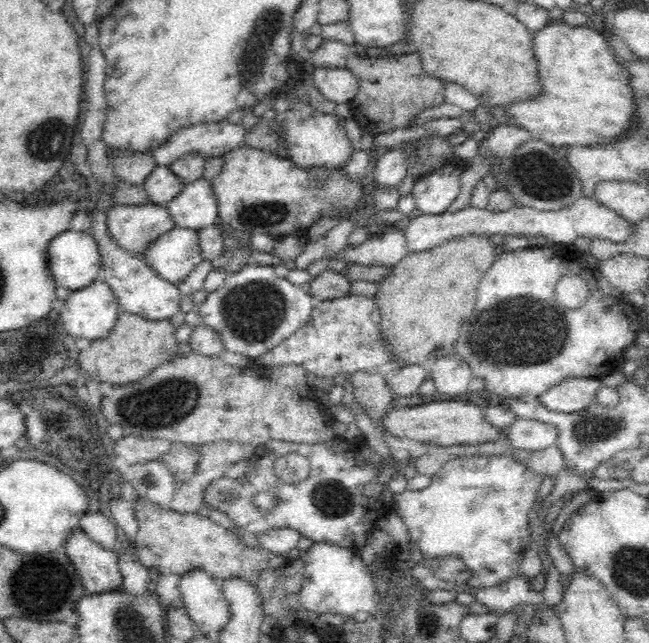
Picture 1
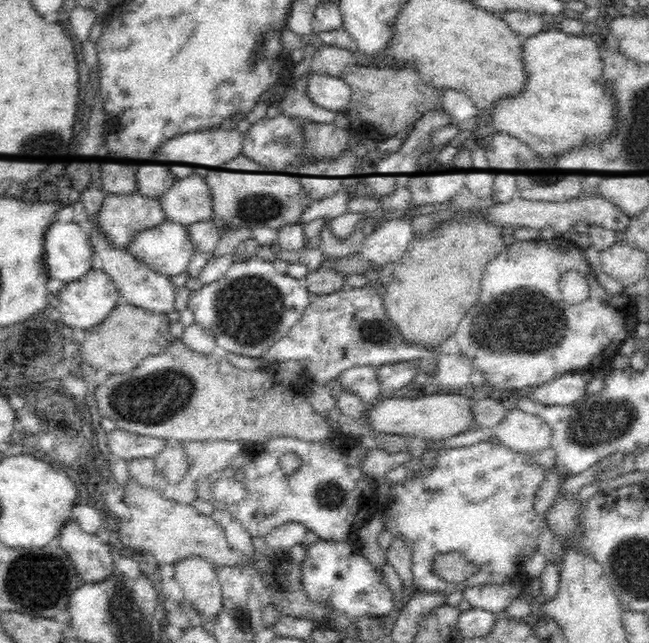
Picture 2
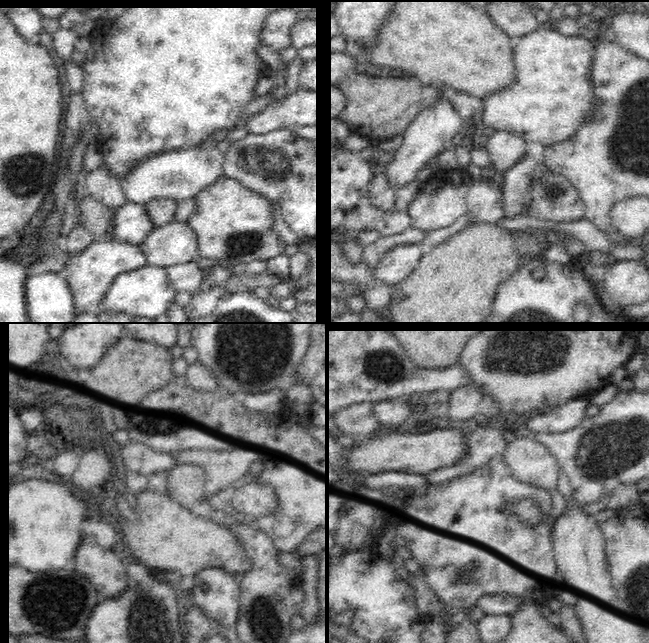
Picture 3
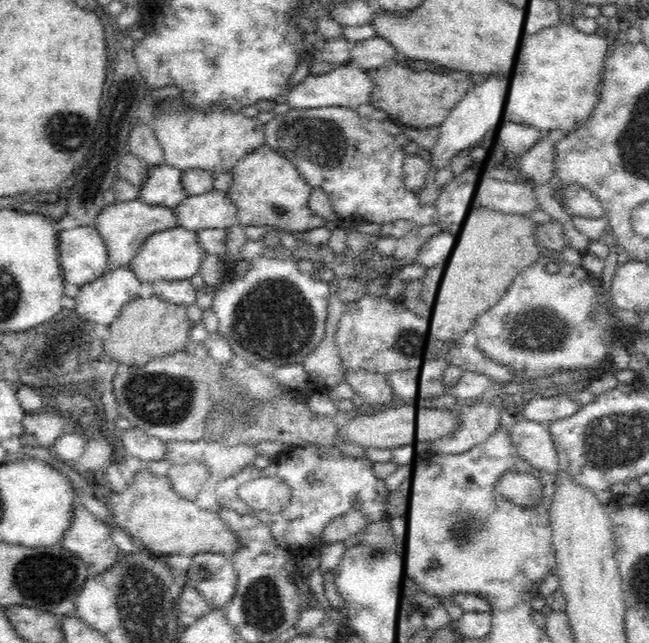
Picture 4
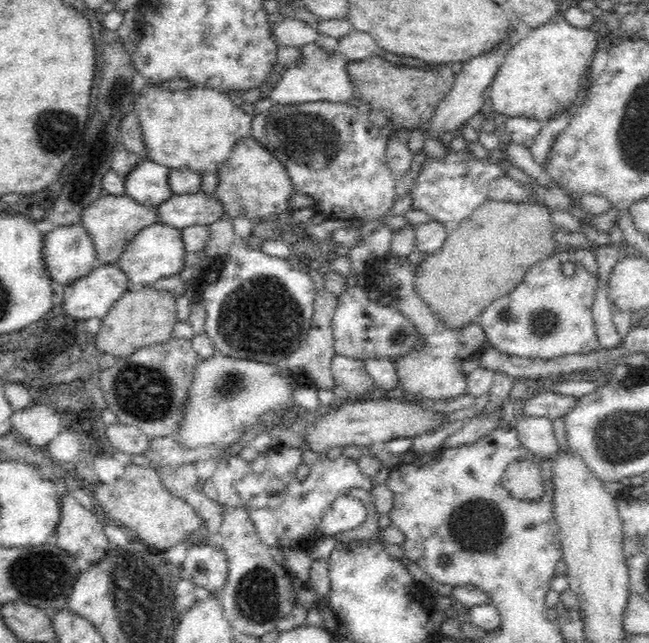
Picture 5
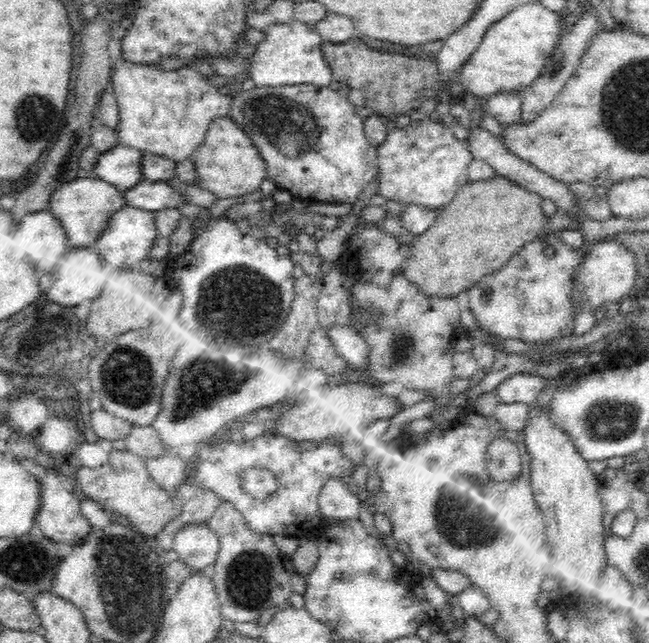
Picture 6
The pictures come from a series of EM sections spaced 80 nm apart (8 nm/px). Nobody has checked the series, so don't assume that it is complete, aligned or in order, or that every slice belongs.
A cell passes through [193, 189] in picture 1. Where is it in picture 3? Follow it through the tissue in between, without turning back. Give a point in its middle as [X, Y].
[170, 245]

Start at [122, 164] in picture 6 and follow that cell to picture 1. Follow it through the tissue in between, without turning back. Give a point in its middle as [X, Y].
[163, 186]

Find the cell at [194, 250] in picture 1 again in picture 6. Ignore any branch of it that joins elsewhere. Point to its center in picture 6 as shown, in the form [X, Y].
[133, 234]

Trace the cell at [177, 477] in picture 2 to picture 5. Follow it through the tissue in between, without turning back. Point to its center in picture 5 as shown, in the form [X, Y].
[180, 479]

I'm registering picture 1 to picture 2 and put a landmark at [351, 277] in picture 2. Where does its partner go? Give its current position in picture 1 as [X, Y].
[351, 282]

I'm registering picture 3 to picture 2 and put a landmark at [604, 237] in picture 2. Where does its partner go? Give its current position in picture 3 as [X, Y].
[611, 256]

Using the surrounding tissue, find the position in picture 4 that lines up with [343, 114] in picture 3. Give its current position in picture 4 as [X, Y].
[381, 100]

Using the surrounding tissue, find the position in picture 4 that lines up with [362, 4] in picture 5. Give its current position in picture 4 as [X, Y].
[375, 11]

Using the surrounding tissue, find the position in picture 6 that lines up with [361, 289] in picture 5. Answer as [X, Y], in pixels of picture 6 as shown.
[343, 272]

